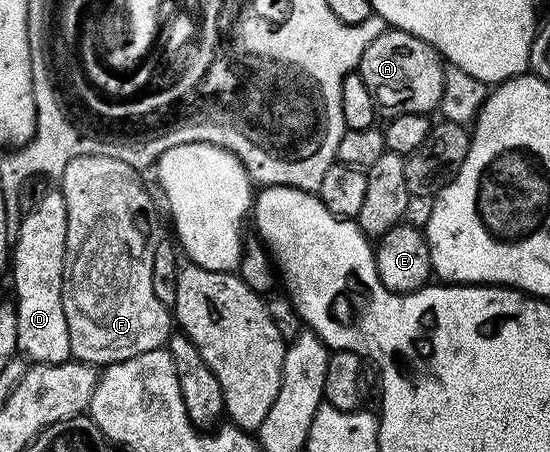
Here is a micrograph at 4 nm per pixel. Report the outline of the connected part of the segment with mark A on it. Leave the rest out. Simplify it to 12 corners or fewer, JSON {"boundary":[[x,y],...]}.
{"boundary":[[388,27],[357,67],[387,114],[431,114],[445,61]]}

